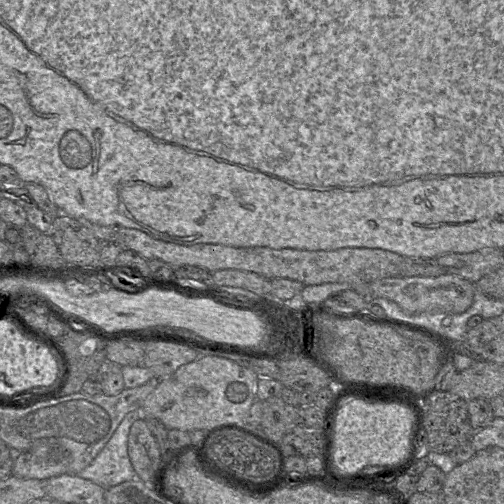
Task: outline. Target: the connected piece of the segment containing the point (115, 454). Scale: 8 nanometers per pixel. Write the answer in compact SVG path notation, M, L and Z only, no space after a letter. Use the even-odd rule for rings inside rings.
M141 410L127 413L103 449L77 475L104 489L135 479L136 472L128 455L128 435L131 425L140 418Z

